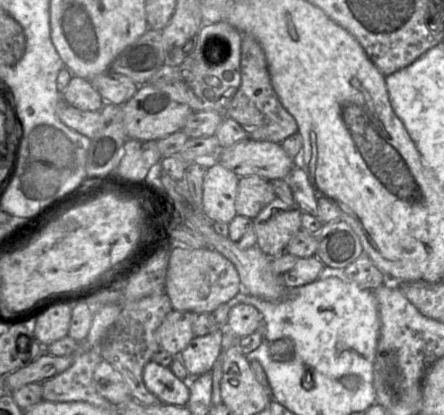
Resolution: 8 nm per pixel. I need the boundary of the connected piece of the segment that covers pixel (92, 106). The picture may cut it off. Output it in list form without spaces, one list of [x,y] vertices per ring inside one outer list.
[[[74,75],[62,93],[62,99],[82,111],[100,111],[106,103],[90,80]]]

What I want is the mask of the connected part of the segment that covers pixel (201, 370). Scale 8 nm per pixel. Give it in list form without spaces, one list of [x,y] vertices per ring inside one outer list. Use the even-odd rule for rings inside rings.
[[[225,328],[205,336],[194,337],[179,358],[191,377],[198,377],[212,370],[214,363],[222,352],[222,340]]]

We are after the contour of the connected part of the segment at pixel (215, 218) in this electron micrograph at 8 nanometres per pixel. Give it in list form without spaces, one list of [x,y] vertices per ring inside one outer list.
[[[216,162],[206,170],[203,180],[202,210],[211,222],[229,223],[236,215],[235,199],[239,176]]]

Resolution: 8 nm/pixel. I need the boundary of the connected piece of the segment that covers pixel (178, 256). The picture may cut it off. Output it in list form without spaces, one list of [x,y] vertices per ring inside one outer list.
[[[210,247],[170,248],[164,292],[169,297],[173,310],[195,314],[213,313],[241,290],[241,281],[235,266],[218,251]]]

